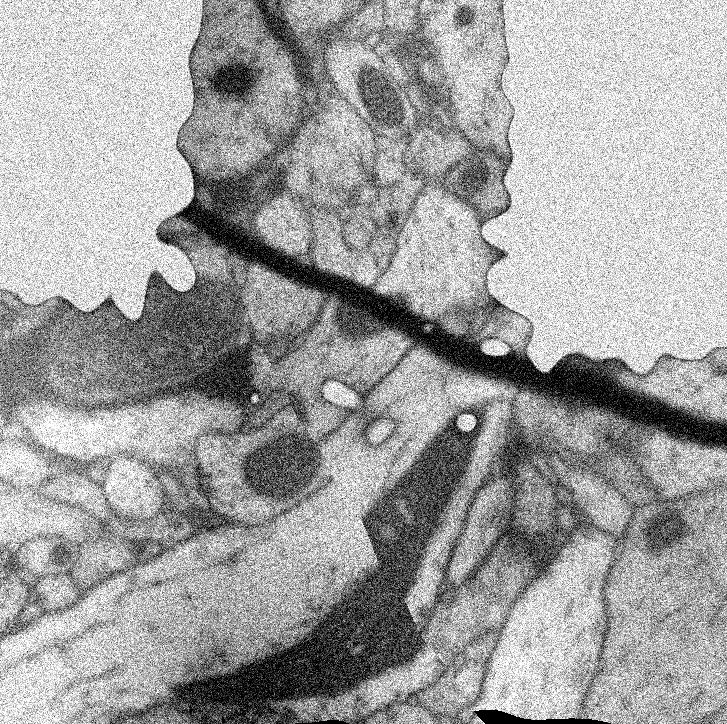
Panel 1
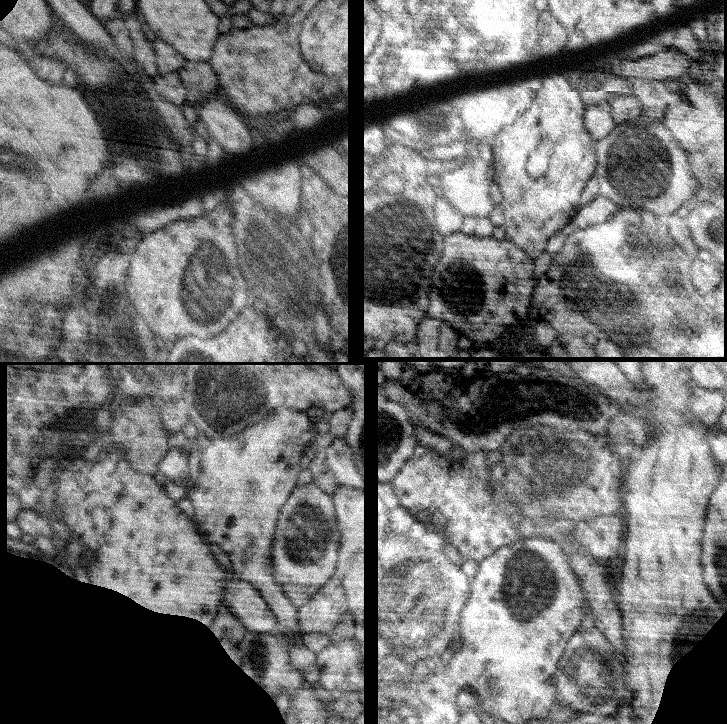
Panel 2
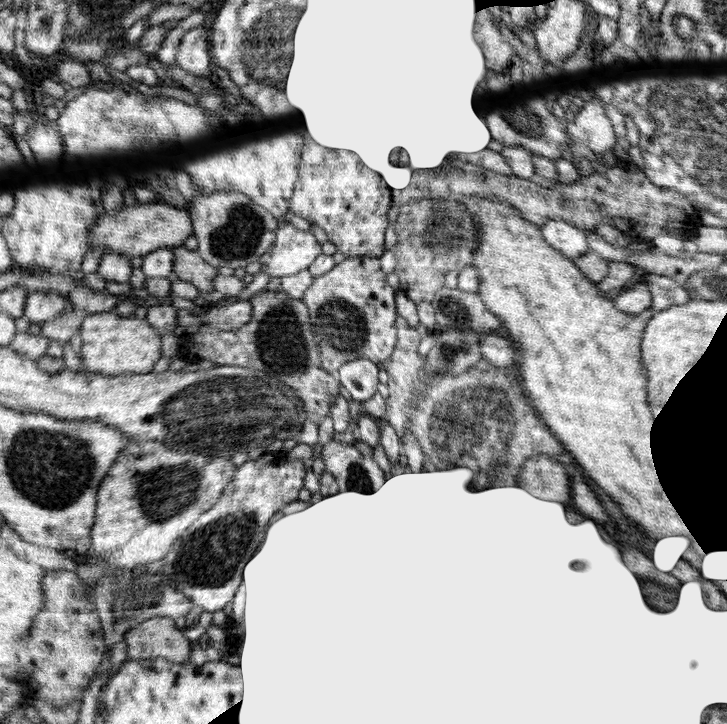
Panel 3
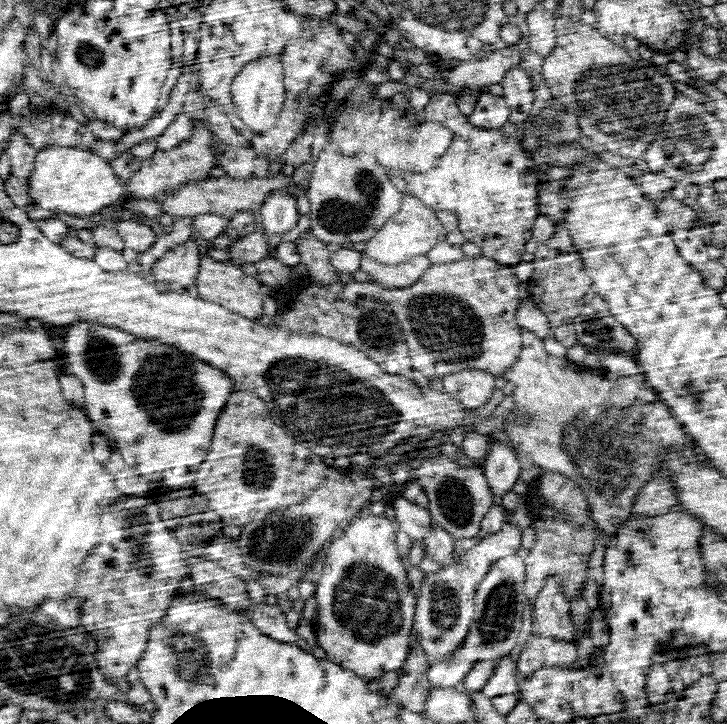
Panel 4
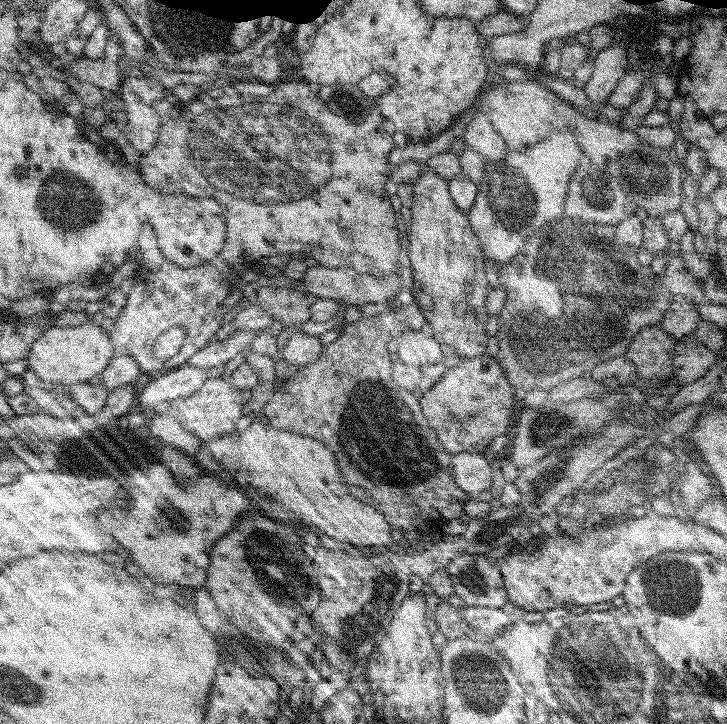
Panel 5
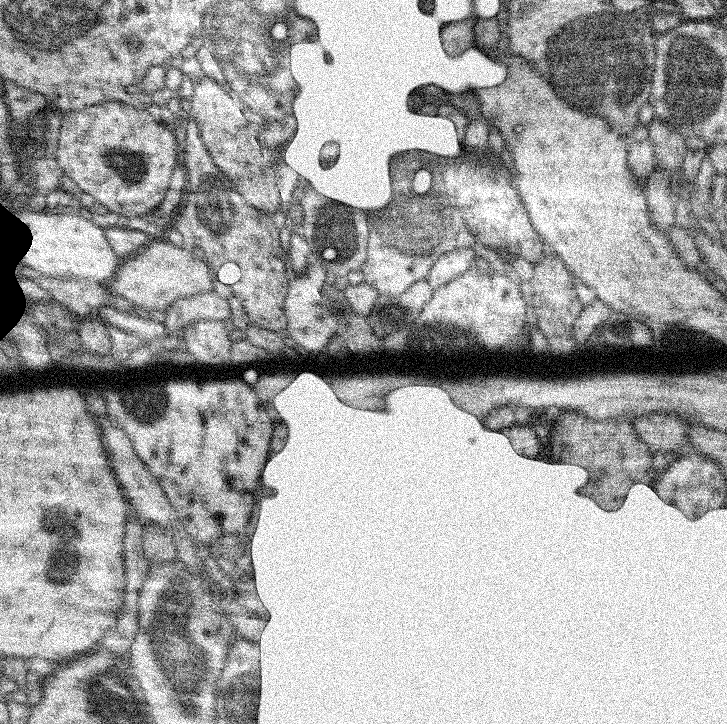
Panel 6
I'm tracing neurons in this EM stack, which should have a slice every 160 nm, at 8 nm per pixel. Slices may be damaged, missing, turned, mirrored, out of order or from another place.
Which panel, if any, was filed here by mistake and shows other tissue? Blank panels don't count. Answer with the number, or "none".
1

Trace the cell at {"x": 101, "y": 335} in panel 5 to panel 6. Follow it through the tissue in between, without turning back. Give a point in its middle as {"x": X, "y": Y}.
{"x": 59, "y": 244}

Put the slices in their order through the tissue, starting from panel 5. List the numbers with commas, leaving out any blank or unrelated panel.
5, 2, 3, 4, 6

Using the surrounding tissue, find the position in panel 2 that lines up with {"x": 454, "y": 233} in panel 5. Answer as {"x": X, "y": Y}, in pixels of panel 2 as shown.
{"x": 568, "y": 142}

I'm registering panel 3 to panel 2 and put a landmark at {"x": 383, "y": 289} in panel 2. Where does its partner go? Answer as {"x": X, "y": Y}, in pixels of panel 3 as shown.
{"x": 306, "y": 368}

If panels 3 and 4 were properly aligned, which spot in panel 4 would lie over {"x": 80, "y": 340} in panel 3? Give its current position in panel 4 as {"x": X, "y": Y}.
{"x": 192, "y": 276}

